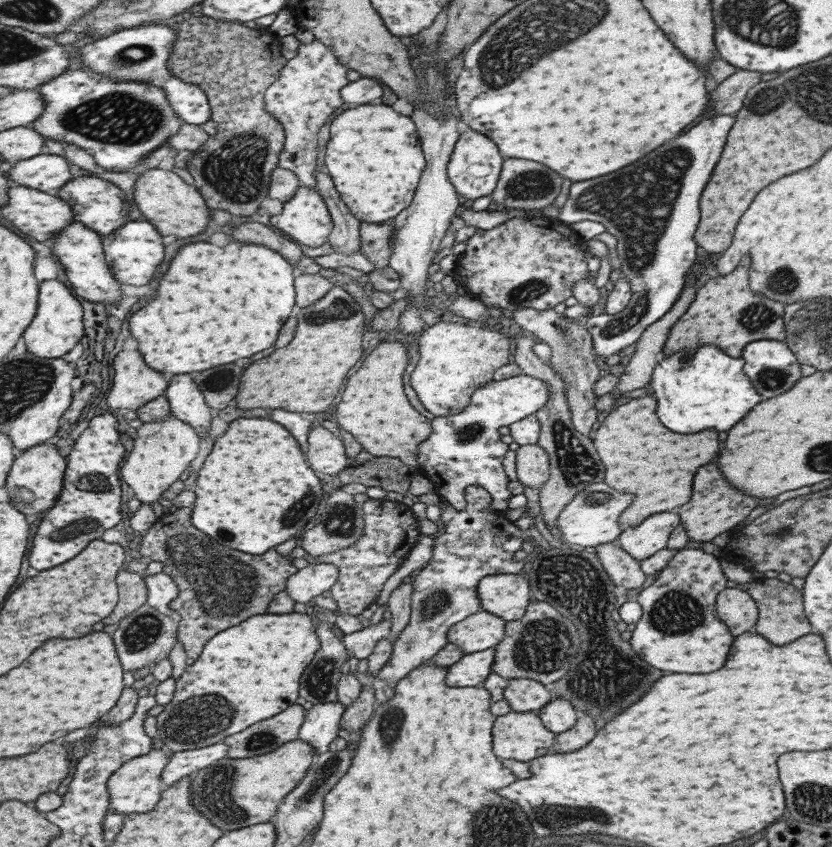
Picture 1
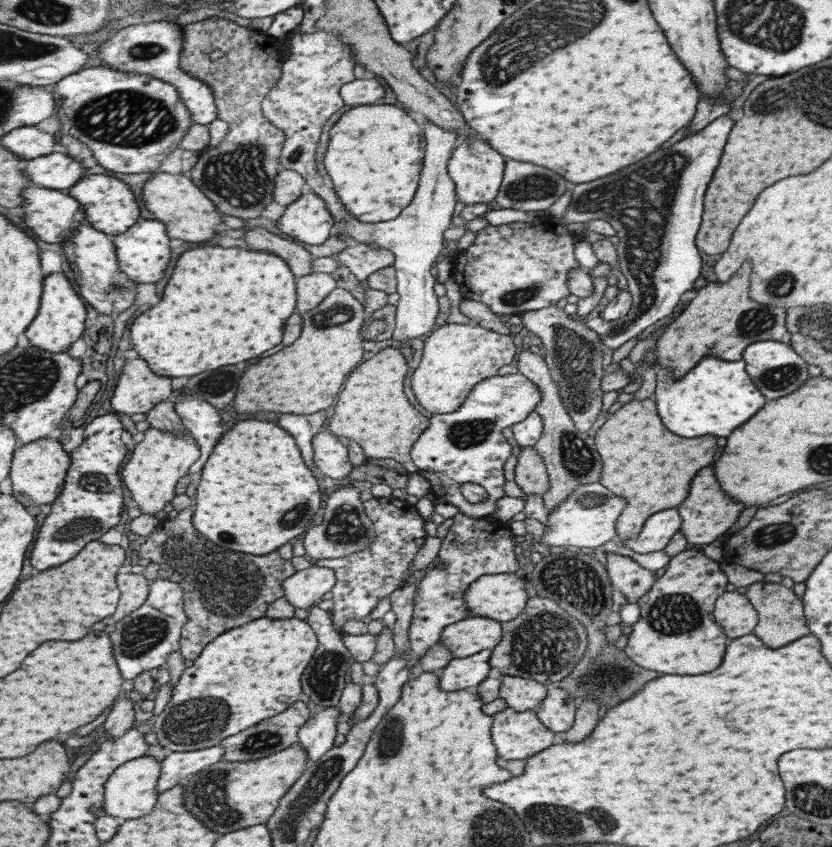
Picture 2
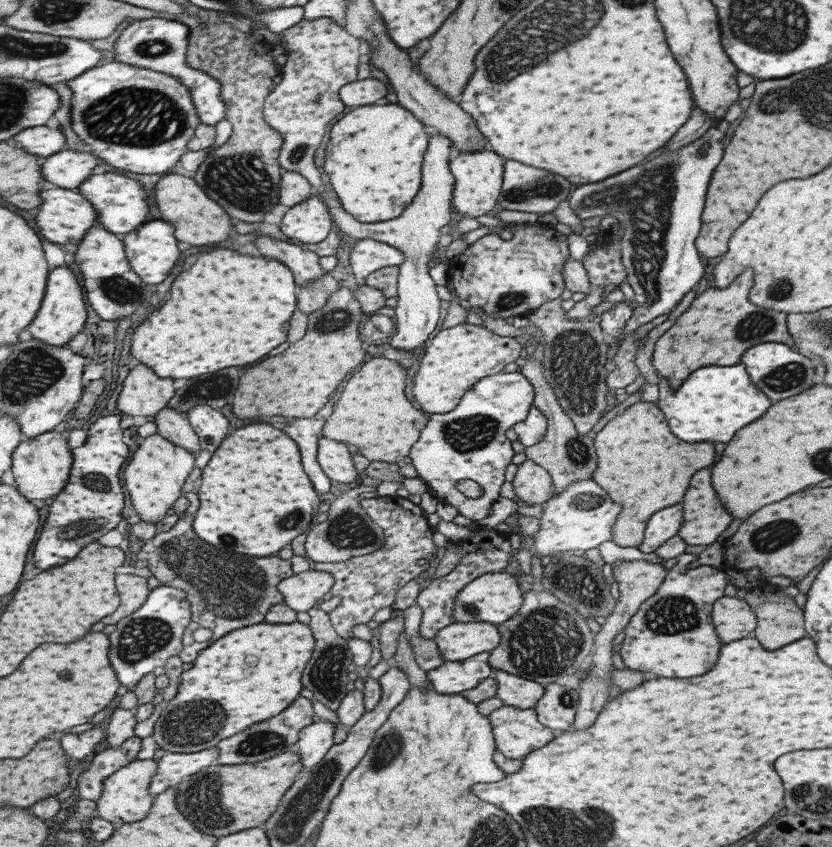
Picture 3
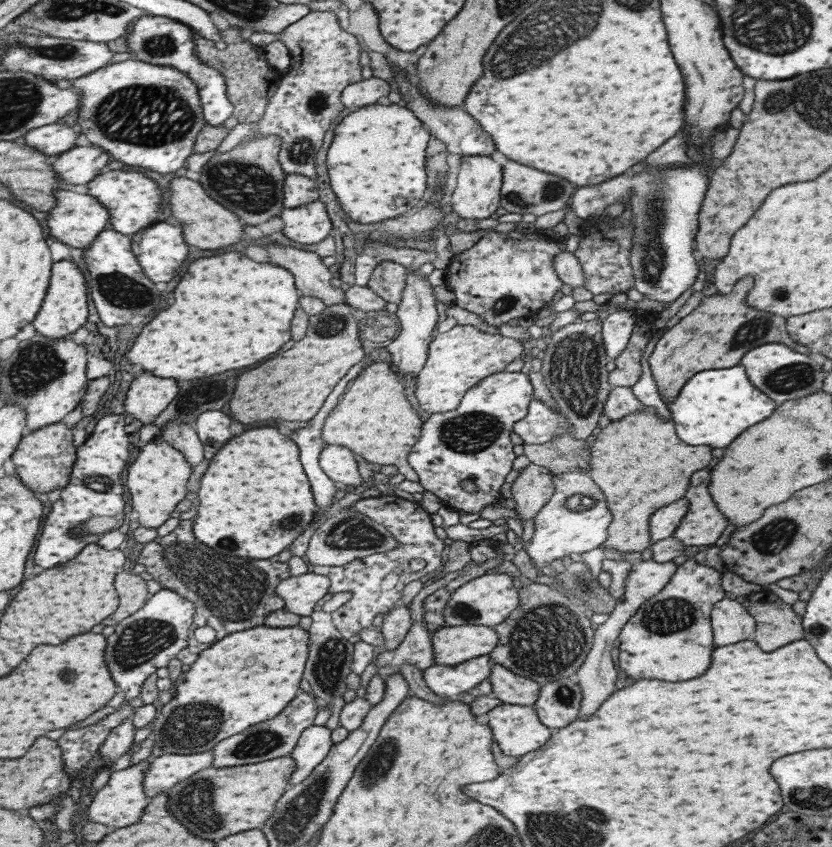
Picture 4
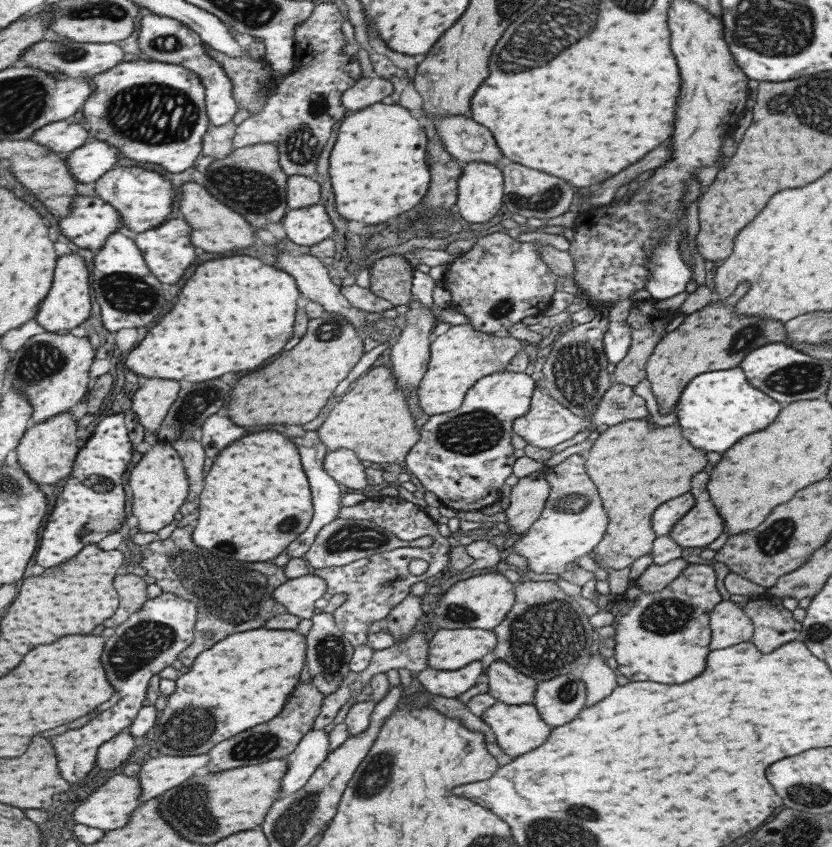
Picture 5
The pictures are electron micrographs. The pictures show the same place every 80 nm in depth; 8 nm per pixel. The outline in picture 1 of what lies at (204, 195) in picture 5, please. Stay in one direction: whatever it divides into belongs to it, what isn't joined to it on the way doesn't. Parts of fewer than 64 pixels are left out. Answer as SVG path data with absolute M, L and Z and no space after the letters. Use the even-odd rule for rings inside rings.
M153 168L139 171L139 177L134 184L134 203L146 220L154 224L159 233L164 236L174 235L177 238L189 238L205 232L211 224L211 212L208 201L193 183L187 184L169 170Z

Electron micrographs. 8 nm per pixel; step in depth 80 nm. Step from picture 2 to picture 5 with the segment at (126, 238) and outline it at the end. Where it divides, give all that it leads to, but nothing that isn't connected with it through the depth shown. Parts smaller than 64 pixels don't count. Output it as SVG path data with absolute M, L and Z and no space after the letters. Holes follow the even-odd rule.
M172 219L164 222L160 227L153 228L147 232L139 233L136 236L137 246L144 253L145 260L148 261L152 273L165 284L175 284L179 282L187 268L197 260L195 246L191 244L191 232L193 228L185 219Z

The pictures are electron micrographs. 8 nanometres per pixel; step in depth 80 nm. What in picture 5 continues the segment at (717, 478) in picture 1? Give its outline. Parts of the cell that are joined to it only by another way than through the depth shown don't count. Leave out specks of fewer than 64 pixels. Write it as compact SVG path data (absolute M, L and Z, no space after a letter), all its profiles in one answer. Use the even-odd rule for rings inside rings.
M705 470L697 472L691 478L689 492L695 498L695 504L672 526L667 534L681 548L699 548L699 546L706 548L707 544L713 542L723 530L723 520L717 516L709 496L703 488L703 482L705 482L703 476L707 478Z

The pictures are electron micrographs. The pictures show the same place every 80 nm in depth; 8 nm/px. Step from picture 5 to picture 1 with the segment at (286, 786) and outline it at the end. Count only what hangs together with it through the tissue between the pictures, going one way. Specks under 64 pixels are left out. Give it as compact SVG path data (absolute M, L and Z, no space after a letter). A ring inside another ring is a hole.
M337 700L313 705L300 728L300 738L316 748L316 754L329 751L329 743L337 737L338 722L344 706Z

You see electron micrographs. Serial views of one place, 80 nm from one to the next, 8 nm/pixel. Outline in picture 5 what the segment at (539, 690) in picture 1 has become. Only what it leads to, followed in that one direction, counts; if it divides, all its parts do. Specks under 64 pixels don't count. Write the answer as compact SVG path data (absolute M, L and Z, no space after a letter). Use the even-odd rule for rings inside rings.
M502 660L490 663L484 671L489 693L503 704L518 705L532 702L536 681L522 675Z

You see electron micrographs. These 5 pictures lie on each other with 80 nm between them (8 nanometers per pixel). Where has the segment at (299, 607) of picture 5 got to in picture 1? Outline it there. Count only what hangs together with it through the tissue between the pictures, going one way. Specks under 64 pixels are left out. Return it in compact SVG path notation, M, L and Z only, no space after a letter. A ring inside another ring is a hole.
M317 562L291 576L286 591L295 602L307 604L316 596L329 593L338 579L338 568L334 564Z

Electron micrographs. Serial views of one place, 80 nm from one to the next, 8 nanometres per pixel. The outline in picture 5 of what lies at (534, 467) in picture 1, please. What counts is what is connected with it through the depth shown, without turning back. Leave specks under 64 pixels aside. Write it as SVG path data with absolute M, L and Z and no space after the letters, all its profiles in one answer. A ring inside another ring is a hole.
M539 470L518 478L517 483L510 487L509 506L503 512L506 516L505 526L519 534L526 532L540 515L549 496L549 483Z

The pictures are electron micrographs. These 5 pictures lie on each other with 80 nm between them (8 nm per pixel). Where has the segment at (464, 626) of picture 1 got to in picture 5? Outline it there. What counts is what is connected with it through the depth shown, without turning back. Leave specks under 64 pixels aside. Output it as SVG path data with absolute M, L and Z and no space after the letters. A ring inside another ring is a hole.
M478 628L437 629L427 644L427 666L450 671L481 659L496 646L495 633Z

